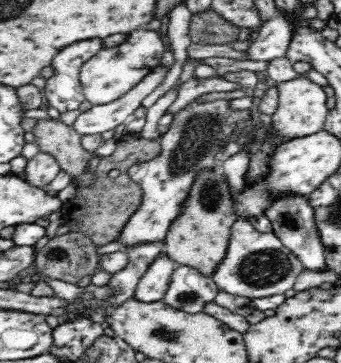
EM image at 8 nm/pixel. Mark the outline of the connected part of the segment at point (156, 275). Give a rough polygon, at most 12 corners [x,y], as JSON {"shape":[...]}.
{"shape":[[165,253],[151,260],[134,299],[163,300],[178,263]]}

